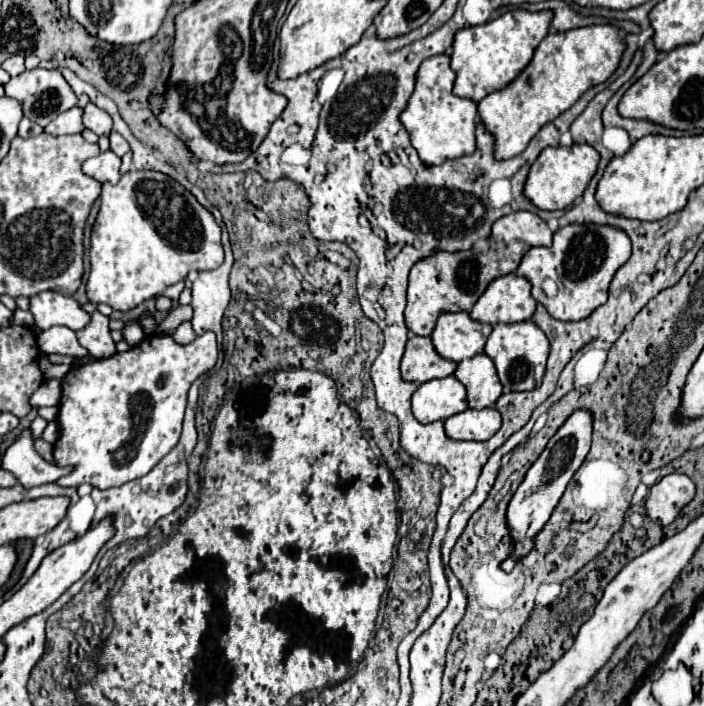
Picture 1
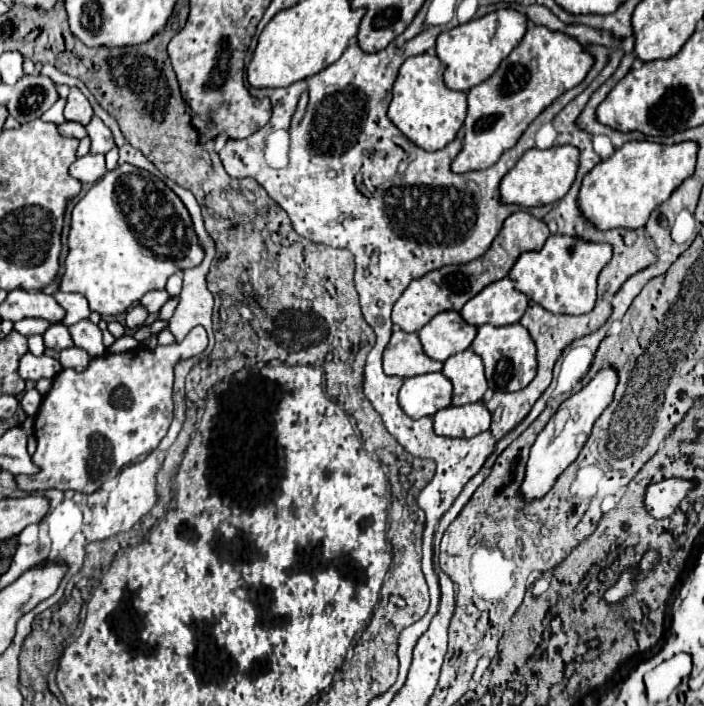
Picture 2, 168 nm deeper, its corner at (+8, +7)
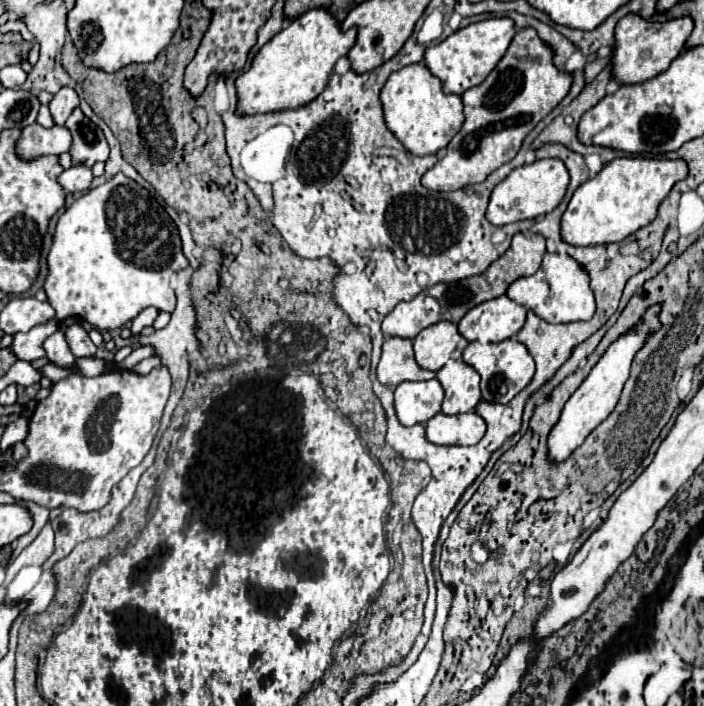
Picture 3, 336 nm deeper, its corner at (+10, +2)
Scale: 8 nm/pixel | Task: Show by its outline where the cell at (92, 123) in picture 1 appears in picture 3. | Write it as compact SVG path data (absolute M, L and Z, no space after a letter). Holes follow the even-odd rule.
M61 88L57 94L53 94L51 102L49 102L49 112L53 116L53 122L57 126L65 124L65 118L69 118L69 114L73 112L73 108L79 106L79 98L77 92L73 88Z

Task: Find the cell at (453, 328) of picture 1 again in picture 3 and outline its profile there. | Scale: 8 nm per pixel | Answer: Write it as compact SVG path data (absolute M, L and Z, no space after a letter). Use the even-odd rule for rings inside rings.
M437 322L417 334L413 340L415 360L425 370L441 370L449 360L459 360L469 342L451 322Z

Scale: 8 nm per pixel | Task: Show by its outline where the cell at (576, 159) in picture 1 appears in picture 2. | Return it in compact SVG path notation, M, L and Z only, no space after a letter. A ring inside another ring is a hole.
M557 145L549 149L529 149L517 161L517 165L501 181L501 201L515 203L521 207L537 207L557 203L565 197L575 181L579 169L579 149L573 145Z

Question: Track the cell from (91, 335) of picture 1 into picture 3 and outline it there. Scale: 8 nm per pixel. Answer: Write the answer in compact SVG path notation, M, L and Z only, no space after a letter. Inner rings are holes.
M71 324L65 332L67 342L71 352L75 354L75 358L91 358L97 352L97 346L91 342L89 334L81 328L81 324Z

